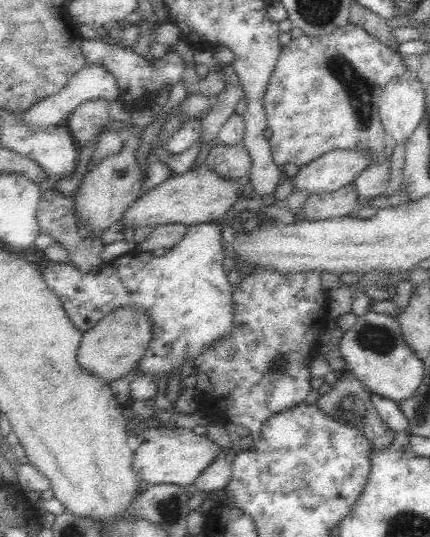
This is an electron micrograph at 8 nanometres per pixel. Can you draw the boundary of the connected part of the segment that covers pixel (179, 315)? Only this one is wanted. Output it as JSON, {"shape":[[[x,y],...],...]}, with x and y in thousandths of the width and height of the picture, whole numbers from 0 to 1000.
{"shape":[[[507,412],[479,413],[437,421],[428,445],[372,479],[358,479],[342,469],[309,467],[249,486],[242,497],[233,497],[223,507],[193,507],[167,490],[107,486],[100,492],[93,507],[112,538],[140,555],[163,598],[188,618],[214,613],[249,583],[288,570],[316,570],[344,581],[353,600],[353,635],[344,639],[344,650],[291,702],[253,713],[260,732],[281,754],[288,756],[298,749],[300,715],[316,700],[358,696],[360,709],[367,709],[381,695],[388,695],[391,702],[400,700],[414,695],[414,687],[433,670],[453,672],[495,635],[509,633],[535,616],[544,570],[540,533],[516,497],[516,486],[523,480],[516,445],[516,421]]]}

